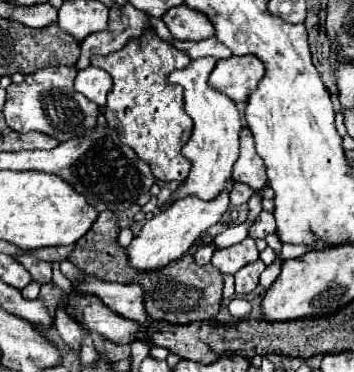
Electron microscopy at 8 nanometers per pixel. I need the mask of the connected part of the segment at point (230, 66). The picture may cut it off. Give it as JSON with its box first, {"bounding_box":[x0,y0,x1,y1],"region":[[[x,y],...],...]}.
{"bounding_box":[208,56,264,102],"region":[[[230,56],[218,60],[208,84],[234,102],[246,102],[264,76],[264,64],[256,56]]]}

